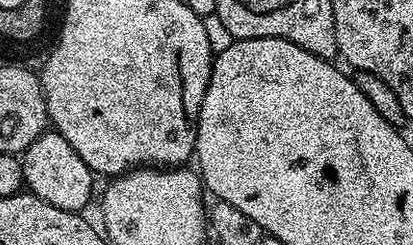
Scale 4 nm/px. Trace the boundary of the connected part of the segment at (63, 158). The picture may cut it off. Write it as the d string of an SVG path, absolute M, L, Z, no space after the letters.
M45 130L34 142L30 142L22 154L20 165L27 191L42 198L42 202L50 202L50 206L58 206L58 210L79 213L83 213L84 207L91 202L94 174L86 162L78 158L78 150L74 150L60 132Z

